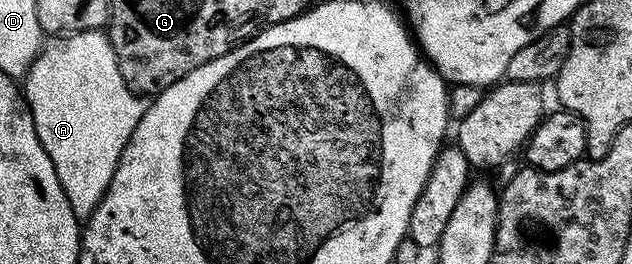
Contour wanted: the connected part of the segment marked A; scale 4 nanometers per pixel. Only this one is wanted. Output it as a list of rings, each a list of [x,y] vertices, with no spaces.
[[[104,29],[57,36],[50,42],[53,43],[46,45],[34,60],[25,86],[23,82],[25,102],[33,117],[39,144],[43,144],[43,152],[51,156],[51,164],[55,164],[61,182],[108,184],[111,176],[115,176],[123,148],[127,148],[131,140],[131,132],[135,132],[139,120],[143,120],[146,99],[125,87]]]

